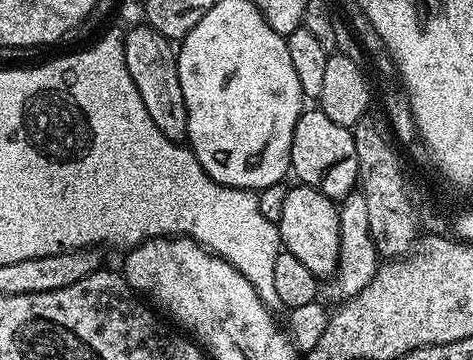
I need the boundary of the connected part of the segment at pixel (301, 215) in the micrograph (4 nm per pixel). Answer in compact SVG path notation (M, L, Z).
M305 186L297 187L291 187L287 191L284 198L284 210L277 224L281 247L287 252L296 254L296 258L300 258L300 262L304 262L304 266L308 266L308 270L312 270L314 276L331 277L338 265L339 205L324 194L320 194L320 190Z

